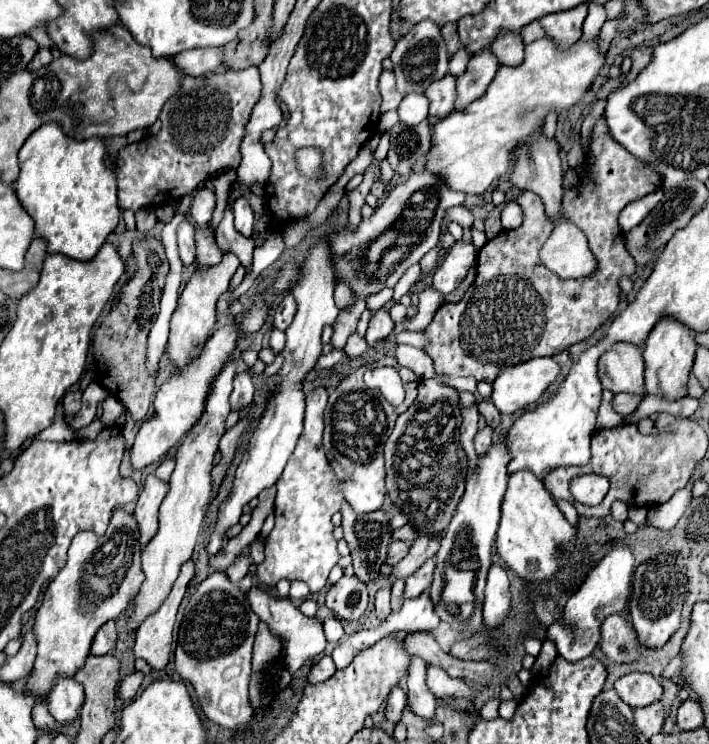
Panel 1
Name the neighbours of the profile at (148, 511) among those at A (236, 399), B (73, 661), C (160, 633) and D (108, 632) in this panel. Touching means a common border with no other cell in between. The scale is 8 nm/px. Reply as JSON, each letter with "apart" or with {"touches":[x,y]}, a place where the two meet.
{"A":"apart","B":{"touches":[138,530]},"C":"apart","D":"apart"}

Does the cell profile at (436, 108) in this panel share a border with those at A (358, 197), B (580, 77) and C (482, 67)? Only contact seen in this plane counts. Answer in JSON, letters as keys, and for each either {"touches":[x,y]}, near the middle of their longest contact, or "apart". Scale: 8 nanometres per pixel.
{"A":"apart","B":{"touches":[445,116]},"C":{"touches":[455,92]}}

